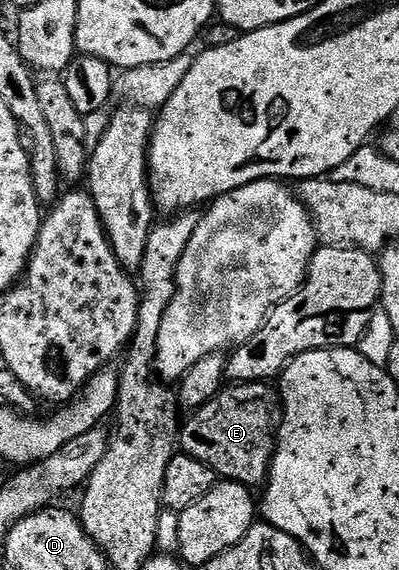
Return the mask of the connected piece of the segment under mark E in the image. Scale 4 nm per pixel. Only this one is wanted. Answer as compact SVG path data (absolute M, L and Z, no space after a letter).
M269 382L264 383L234 383L223 386L222 391L212 401L193 412L190 420L180 427L180 447L185 454L196 461L208 465L214 470L215 476L231 483L242 483L251 489L258 489L269 480L270 462L274 460L276 450L276 415L273 407L279 406L280 399Z

